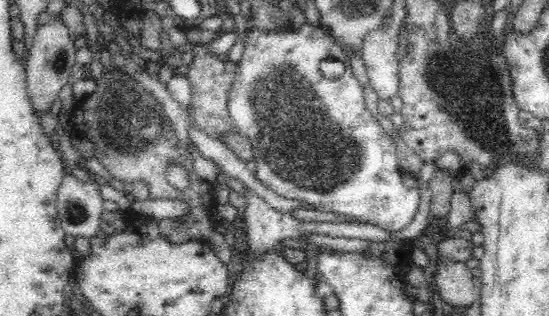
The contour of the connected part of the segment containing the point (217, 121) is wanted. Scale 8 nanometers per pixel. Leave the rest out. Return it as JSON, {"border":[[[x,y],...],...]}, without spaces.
{"border":[[[198,44],[192,48],[193,60],[188,65],[186,73],[186,86],[190,91],[190,105],[188,105],[188,127],[204,132],[210,138],[218,138],[223,141],[223,135],[230,132],[238,132],[238,127],[233,123],[227,106],[228,92],[232,87],[235,75],[236,64],[229,61],[221,61],[209,45]]]}

